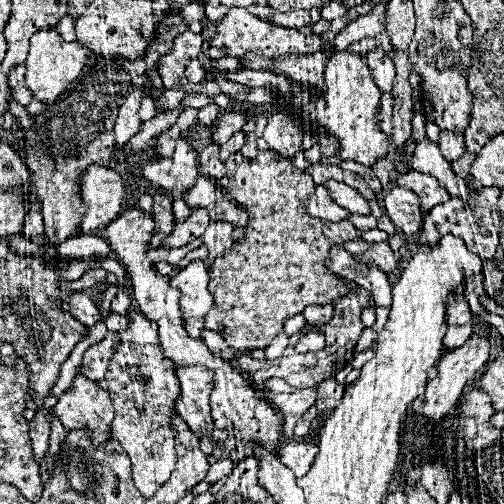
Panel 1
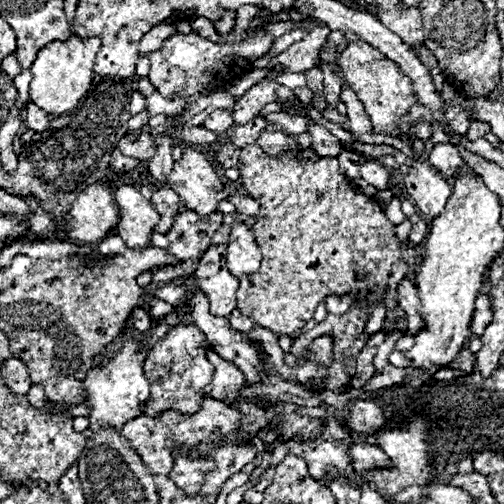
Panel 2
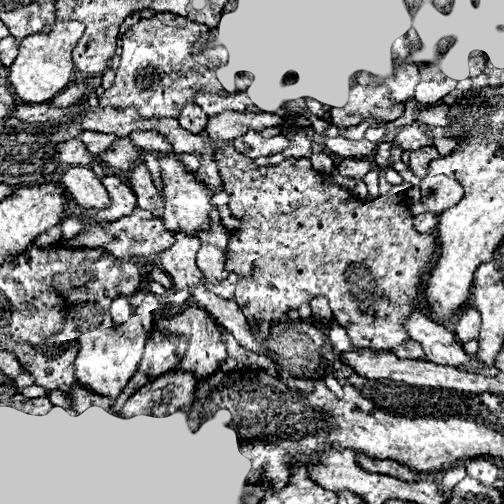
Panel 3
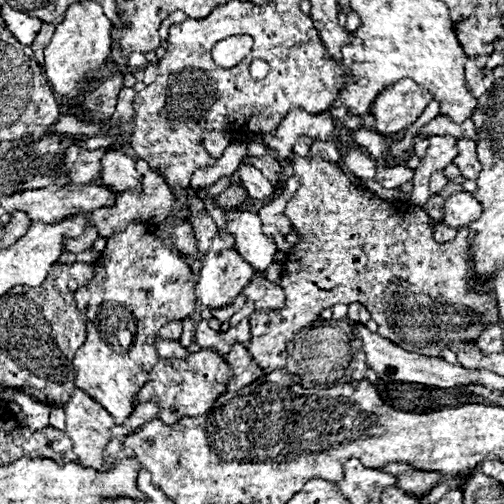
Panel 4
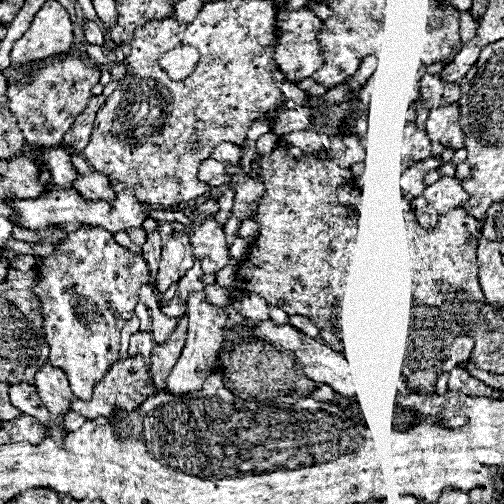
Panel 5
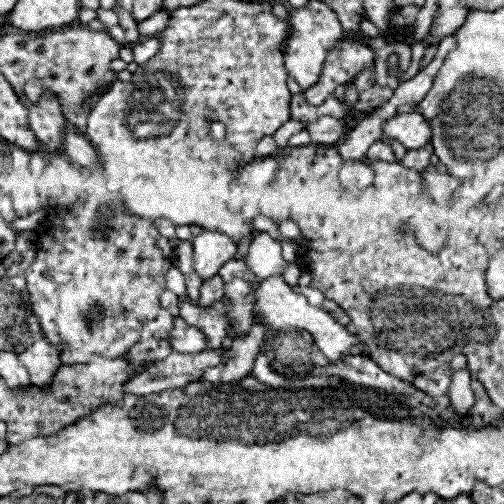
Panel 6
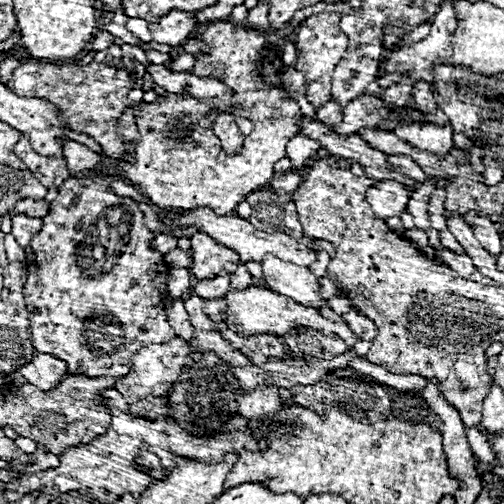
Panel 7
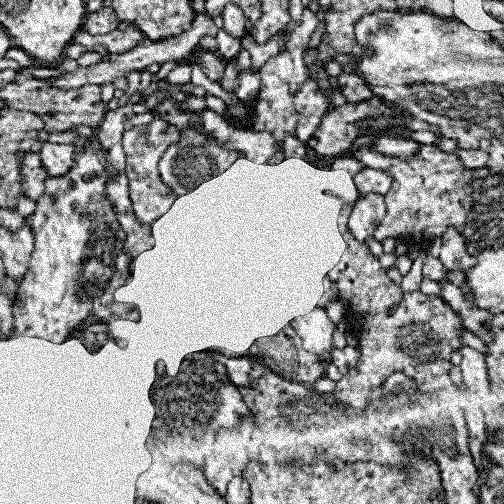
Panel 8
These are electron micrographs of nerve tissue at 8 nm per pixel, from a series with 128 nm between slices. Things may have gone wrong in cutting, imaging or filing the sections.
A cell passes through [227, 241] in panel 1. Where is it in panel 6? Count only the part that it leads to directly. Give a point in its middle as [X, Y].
[239, 359]

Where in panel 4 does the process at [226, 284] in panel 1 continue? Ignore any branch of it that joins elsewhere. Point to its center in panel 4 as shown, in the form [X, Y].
[363, 252]

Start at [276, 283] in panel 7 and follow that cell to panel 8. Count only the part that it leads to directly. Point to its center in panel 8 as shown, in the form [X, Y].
[313, 325]

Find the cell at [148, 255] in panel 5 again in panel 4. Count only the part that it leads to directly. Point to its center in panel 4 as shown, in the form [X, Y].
[205, 229]

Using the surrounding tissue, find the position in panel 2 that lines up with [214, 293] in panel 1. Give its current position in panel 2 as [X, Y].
[245, 277]

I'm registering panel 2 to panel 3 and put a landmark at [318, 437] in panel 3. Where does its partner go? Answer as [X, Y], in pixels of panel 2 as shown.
[328, 440]

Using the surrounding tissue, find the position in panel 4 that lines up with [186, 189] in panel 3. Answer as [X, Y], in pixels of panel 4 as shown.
[234, 195]

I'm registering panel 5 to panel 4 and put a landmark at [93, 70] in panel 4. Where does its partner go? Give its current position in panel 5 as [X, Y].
[56, 82]

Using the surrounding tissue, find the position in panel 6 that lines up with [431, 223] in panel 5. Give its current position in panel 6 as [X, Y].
[429, 234]

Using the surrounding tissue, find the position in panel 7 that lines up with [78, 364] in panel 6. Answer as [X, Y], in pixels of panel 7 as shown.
[95, 383]

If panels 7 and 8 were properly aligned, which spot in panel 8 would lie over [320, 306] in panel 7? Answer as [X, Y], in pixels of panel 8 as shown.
[310, 338]

